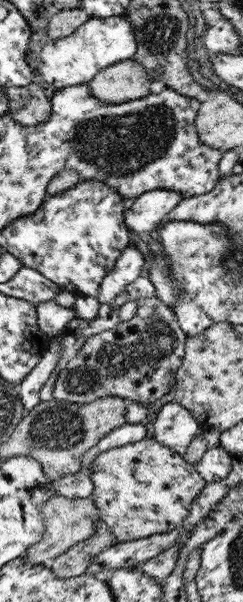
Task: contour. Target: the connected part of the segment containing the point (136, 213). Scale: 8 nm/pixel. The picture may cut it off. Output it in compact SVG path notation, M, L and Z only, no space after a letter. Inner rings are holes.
M153 189L136 197L131 207L124 212L129 235L132 232L138 234L156 231L183 198L181 193L166 189Z

